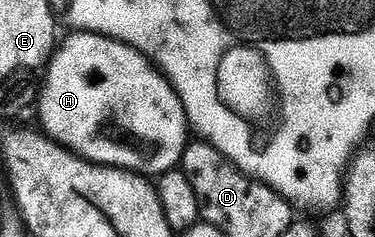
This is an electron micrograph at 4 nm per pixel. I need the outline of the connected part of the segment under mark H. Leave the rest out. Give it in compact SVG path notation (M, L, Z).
M76 30L71 34L73 36L65 44L63 41L49 59L46 65L48 73L44 76L44 89L41 87L38 92L38 108L40 104L40 120L44 123L42 125L43 131L56 143L64 145L68 151L79 154L91 163L109 168L122 168L126 172L134 172L145 178L159 177L160 173L168 172L171 168L177 167L180 159L184 157L185 148L190 143L190 125L182 102L178 98L178 94L172 89L171 84L168 83L167 76L161 74L148 57L136 52L120 40L112 40L109 36L102 36L98 32L85 32L83 30Z

